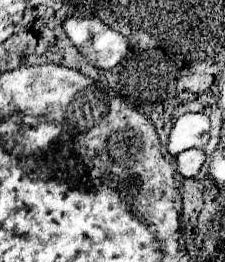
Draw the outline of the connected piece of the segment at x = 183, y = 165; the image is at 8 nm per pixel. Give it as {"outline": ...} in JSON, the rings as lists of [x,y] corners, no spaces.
{"outline":[[[194,148],[194,150],[186,150],[182,154],[178,154],[178,170],[184,178],[192,178],[200,172],[202,164],[204,164],[206,156],[204,156],[204,150],[200,148]]]}

